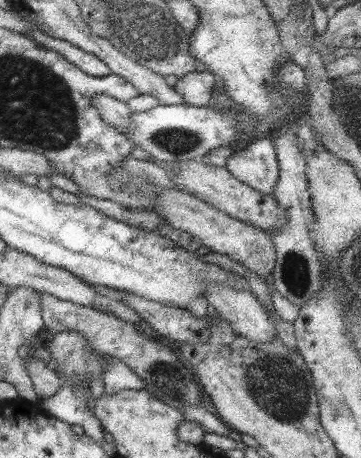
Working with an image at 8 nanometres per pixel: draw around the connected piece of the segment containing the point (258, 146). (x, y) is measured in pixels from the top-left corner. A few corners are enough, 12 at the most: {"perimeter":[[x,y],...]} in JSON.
{"perimeter":[[260,135],[220,161],[265,195],[277,183],[271,137]]}

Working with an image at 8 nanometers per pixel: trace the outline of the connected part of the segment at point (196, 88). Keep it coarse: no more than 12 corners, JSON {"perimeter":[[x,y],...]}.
{"perimeter":[[215,74],[183,75],[173,88],[189,106],[211,104]]}

